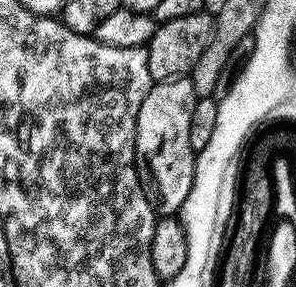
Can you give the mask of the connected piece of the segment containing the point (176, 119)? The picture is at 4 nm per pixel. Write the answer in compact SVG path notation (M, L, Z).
M190 78L170 79L151 86L137 113L135 162L156 212L163 217L182 212L185 197L195 184L197 153L190 147L189 131L196 100Z

